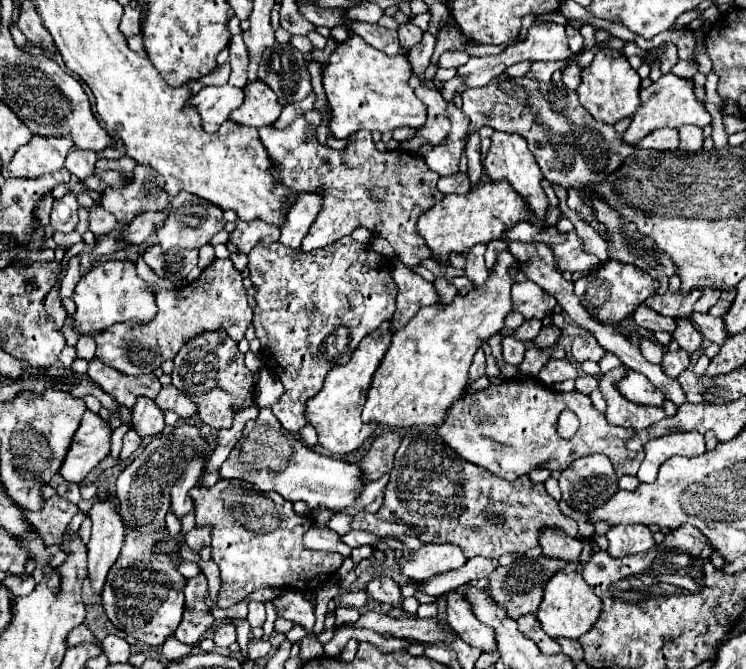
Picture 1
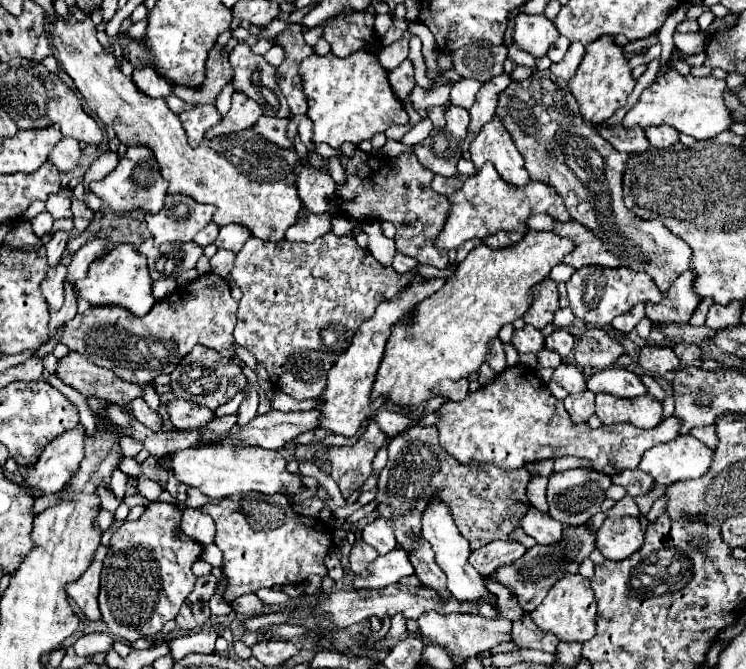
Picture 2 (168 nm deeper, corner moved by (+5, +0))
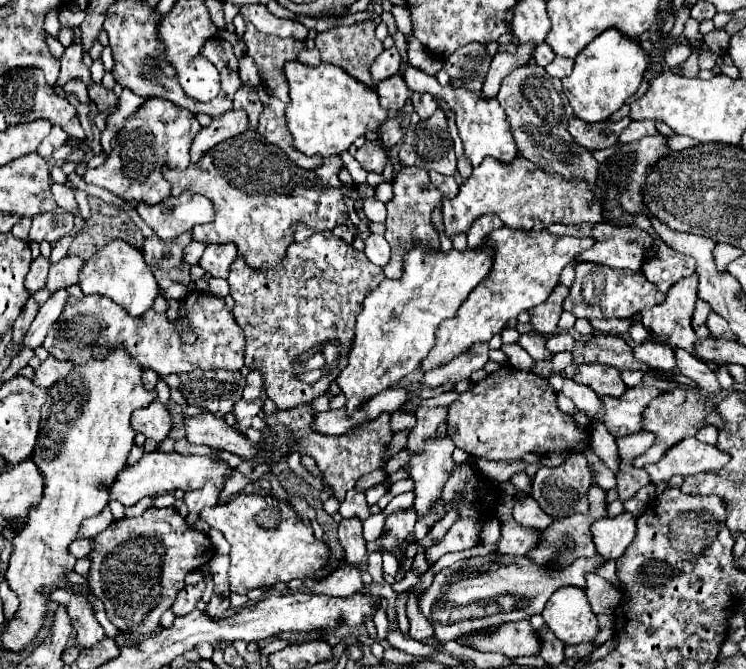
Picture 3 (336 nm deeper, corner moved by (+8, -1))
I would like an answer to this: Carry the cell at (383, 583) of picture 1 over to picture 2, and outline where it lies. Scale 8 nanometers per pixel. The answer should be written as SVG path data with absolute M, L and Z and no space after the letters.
M359 538L359 540L353 544L351 556L349 556L349 566L351 566L351 570L353 570L355 574L357 574L357 572L365 572L367 564L373 562L373 558L377 558L377 556L379 556L377 550Z

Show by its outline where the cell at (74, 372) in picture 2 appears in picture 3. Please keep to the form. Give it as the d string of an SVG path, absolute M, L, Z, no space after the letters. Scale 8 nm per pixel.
M48 357L46 361L42 361L42 365L36 369L36 377L34 383L40 387L50 387L56 381L60 381L62 377L66 377L66 373L70 373L70 369L74 369L76 363L72 361L58 361L56 357Z

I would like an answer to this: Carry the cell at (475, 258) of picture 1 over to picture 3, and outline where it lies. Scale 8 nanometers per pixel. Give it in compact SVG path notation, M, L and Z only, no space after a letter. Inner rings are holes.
M332 231L314 233L310 239L292 243L286 251L286 257L270 269L250 269L242 257L236 257L230 265L230 295L236 305L232 309L234 319L246 335L244 365L248 369L258 369L266 381L266 393L276 403L278 409L292 409L306 405L312 399L324 395L330 389L330 383L346 367L346 357L350 353L354 337L354 321L362 311L362 303L372 289L376 289L386 279L384 269L370 263L364 251L356 251L352 245L346 245ZM334 343L338 355L328 361L324 357L324 345Z

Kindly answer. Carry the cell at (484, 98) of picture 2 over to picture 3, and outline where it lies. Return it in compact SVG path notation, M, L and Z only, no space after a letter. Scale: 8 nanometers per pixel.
M522 43L522 45L518 45L518 49L516 49L514 55L512 55L512 53L496 53L496 55L494 55L494 61L492 61L492 65L490 65L490 71L488 71L486 79L484 79L484 87L482 87L480 93L482 93L486 99L494 99L494 97L498 95L498 89L500 89L502 79L504 79L508 73L512 73L516 67L526 65L532 49L534 49L534 45Z

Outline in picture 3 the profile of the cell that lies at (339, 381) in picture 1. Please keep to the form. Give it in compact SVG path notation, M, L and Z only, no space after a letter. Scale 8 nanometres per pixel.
M484 243L464 253L452 249L450 253L438 251L430 255L426 249L416 247L404 255L402 277L396 281L382 281L382 285L366 297L364 309L356 317L348 365L336 379L346 395L344 409L348 415L354 415L374 395L394 387L402 377L418 369L436 343L440 323L456 315L470 291L488 275L490 265L492 253Z

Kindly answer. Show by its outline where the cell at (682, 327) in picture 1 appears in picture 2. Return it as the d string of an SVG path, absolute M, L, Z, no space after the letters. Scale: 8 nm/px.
M677 344L677 346L673 346L673 350L675 350L677 358L679 358L683 364L693 364L693 362L697 362L697 360L703 358L703 356L701 356L701 354L703 354L701 348L697 348L697 346Z

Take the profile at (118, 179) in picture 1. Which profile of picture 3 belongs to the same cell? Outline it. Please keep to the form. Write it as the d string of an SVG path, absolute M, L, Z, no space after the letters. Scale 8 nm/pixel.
M56 207L50 213L40 213L32 219L30 243L36 241L50 241L56 243L60 237L68 235L74 229L74 215L62 207Z

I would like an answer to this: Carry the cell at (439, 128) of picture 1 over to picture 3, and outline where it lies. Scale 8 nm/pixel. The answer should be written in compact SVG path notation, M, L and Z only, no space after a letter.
M424 93L424 95L412 95L412 105L414 105L414 111L420 115L420 119L428 119L432 117L432 113L438 109L436 101L432 101L432 95L430 93Z

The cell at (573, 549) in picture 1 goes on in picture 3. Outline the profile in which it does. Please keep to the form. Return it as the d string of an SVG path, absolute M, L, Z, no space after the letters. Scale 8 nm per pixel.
M524 499L514 503L514 521L526 529L534 529L540 533L546 527L550 527L550 523L554 523L552 517L546 517L546 513L542 513L542 509L536 505L534 499Z

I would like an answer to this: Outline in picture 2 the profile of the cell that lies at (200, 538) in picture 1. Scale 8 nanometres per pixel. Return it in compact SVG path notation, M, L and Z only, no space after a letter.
M185 508L181 518L181 530L189 534L189 538L201 542L201 544L213 544L215 542L215 524L209 514L205 514L201 508Z

